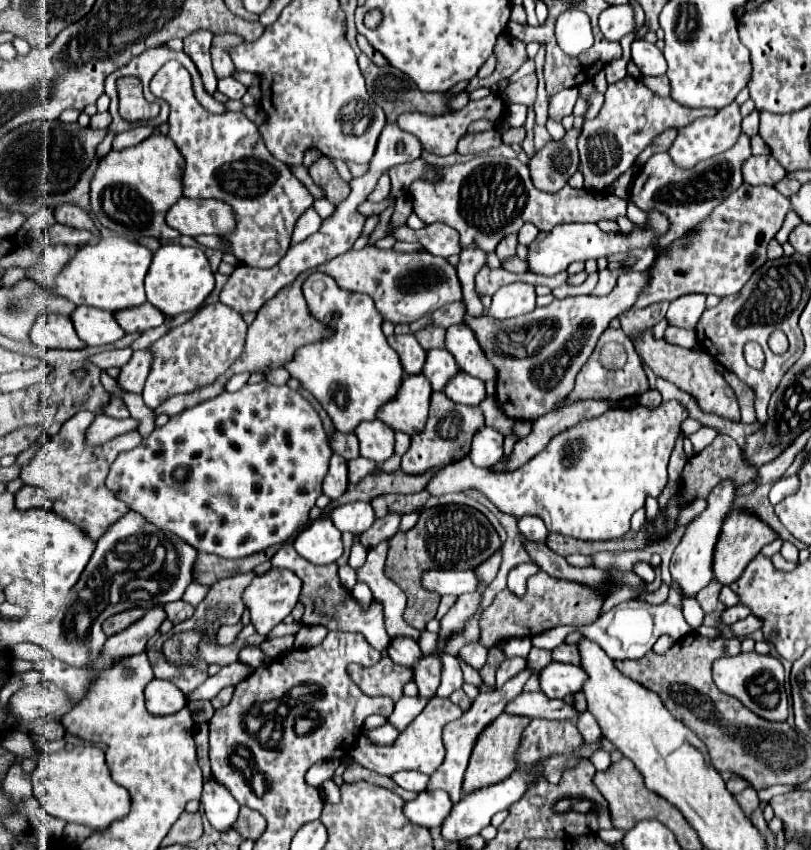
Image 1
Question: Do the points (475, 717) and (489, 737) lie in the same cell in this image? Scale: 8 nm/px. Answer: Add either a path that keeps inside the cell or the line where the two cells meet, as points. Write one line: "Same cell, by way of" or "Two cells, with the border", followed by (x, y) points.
Two cells, with the border (462, 795), (464, 774), (468, 767), (473, 745), (479, 733), (489, 723), (492, 723), (493, 719), (496, 719), (504, 712)

